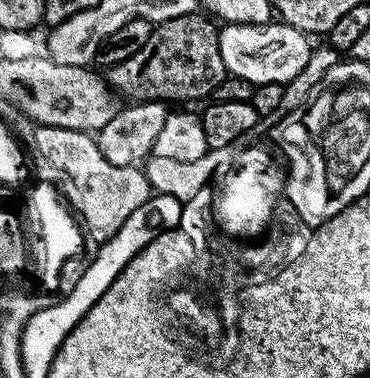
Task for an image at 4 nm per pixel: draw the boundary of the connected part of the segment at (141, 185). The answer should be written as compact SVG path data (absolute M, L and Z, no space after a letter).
M37 126L34 131L34 148L61 177L65 185L64 197L72 213L83 223L84 233L88 237L90 234L94 243L107 242L111 236L115 236L119 228L123 228L127 216L131 216L135 208L143 208L145 201L150 198L151 187L144 169L111 164L111 160L99 152L96 137L92 133L54 126Z

